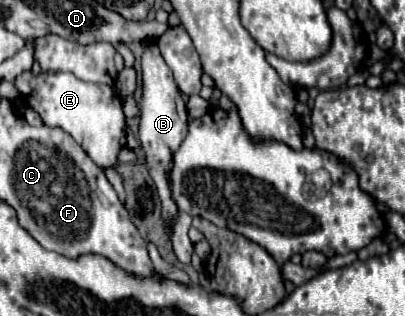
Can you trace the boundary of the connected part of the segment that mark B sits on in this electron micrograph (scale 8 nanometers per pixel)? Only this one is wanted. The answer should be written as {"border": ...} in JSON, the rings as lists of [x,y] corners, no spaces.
{"border":[[[155,41],[145,43],[143,55],[141,55],[141,79],[143,79],[143,95],[141,95],[141,103],[139,103],[139,141],[143,145],[145,157],[149,159],[147,167],[149,173],[157,185],[159,197],[163,201],[163,221],[167,225],[169,231],[169,221],[171,217],[177,213],[177,205],[171,199],[171,191],[165,179],[165,173],[171,169],[171,155],[173,151],[181,145],[181,141],[187,135],[187,107],[181,99],[179,87],[173,79],[173,73],[169,71],[165,59],[159,53],[159,47]]]}

